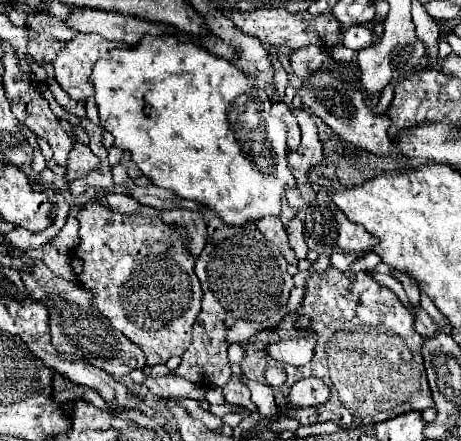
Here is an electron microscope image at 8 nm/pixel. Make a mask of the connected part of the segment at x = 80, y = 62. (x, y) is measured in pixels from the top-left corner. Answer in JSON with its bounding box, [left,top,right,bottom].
[53,34,131,102]

